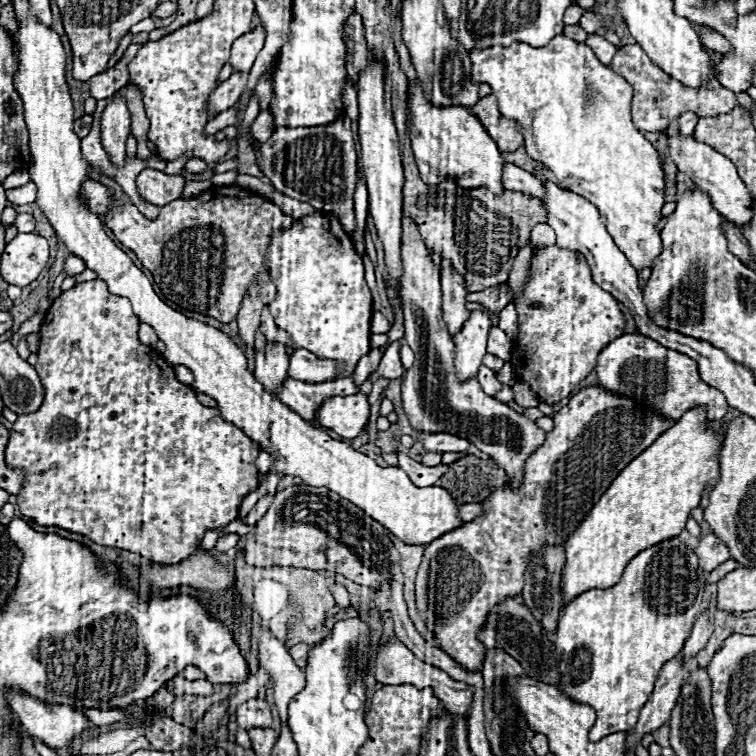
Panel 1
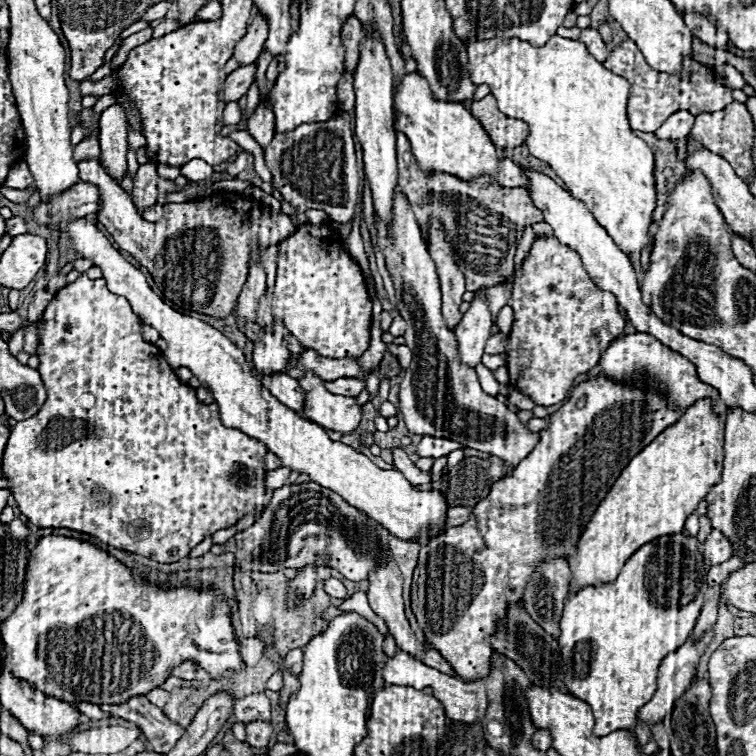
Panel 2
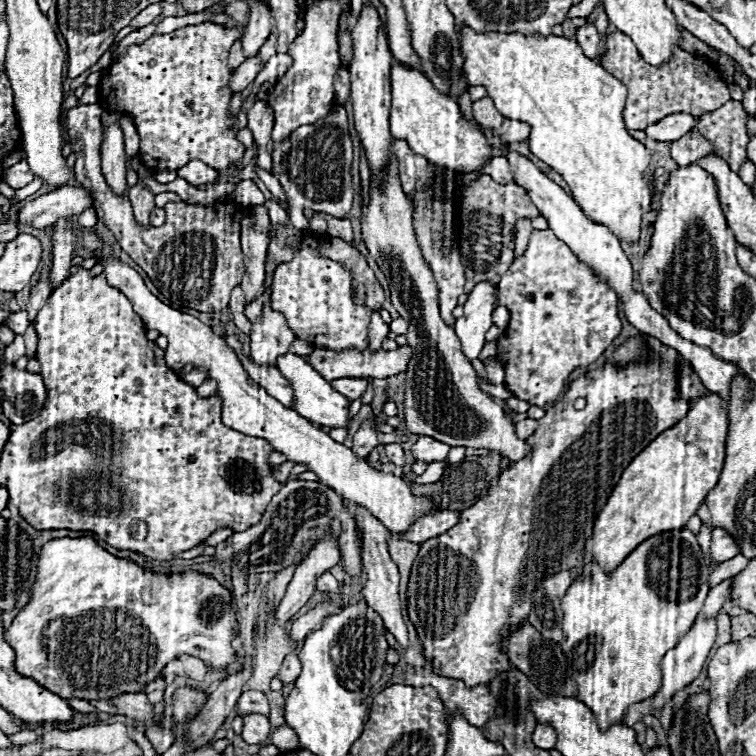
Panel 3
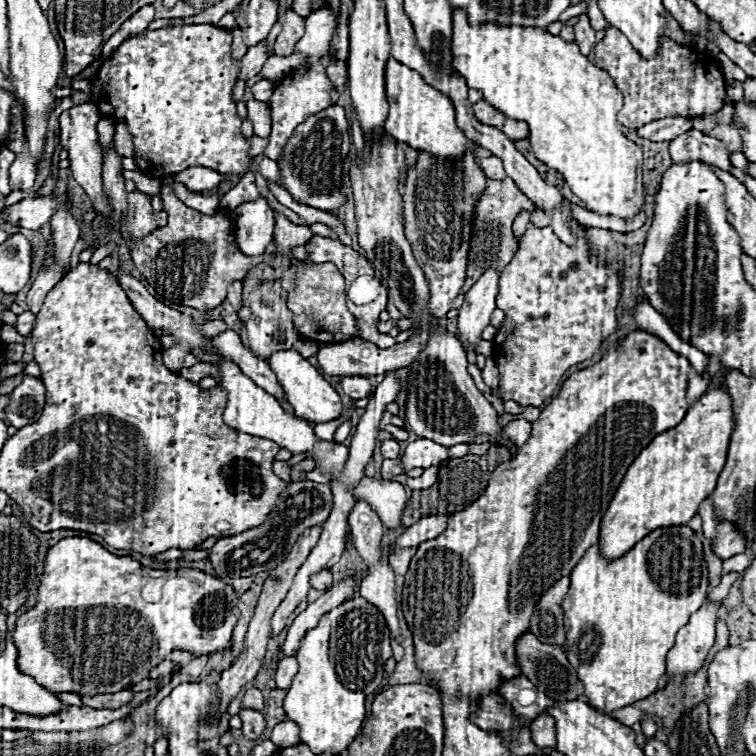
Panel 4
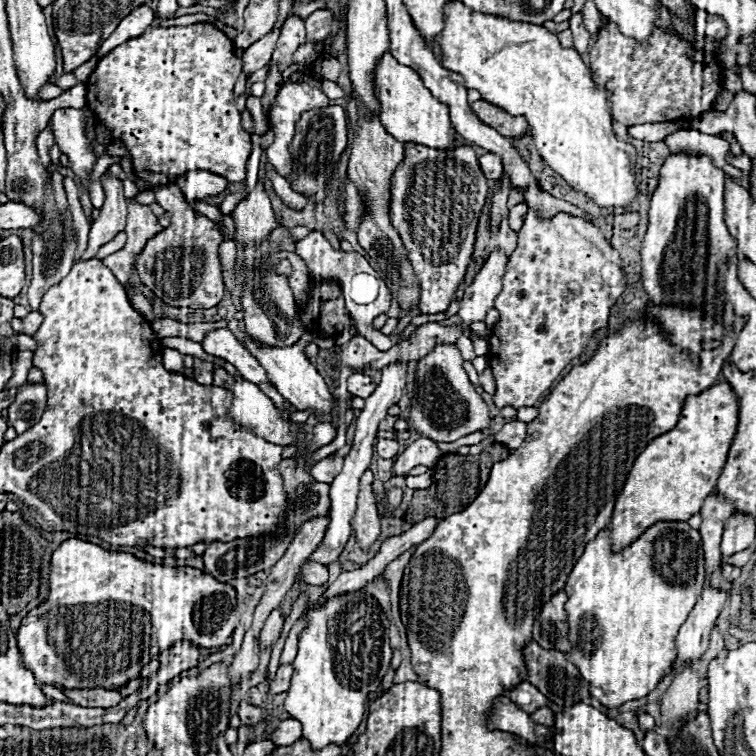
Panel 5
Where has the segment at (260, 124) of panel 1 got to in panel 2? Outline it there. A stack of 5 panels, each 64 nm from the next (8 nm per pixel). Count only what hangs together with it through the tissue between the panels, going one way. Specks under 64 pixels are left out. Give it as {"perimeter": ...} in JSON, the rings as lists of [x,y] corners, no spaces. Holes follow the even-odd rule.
{"perimeter":[[[262,100],[254,114],[248,118],[248,132],[262,148],[270,144],[270,140],[274,138],[274,112],[268,102]]]}

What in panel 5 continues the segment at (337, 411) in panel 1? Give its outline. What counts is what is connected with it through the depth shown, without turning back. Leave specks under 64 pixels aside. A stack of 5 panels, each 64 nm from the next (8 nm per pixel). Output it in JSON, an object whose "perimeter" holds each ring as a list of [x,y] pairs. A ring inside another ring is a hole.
{"perimeter":[[[304,330],[302,332],[302,338],[296,342],[296,344],[292,344],[292,346],[282,346],[282,348],[278,348],[278,346],[274,346],[274,348],[270,348],[270,346],[264,346],[264,344],[260,344],[260,342],[256,342],[254,338],[246,338],[244,340],[244,346],[246,346],[246,350],[260,362],[260,366],[266,370],[266,376],[268,376],[268,380],[270,380],[270,384],[292,404],[292,406],[296,406],[298,410],[312,410],[312,412],[332,412],[332,408],[336,406],[336,398],[328,392],[328,388],[326,388],[326,384],[324,384],[324,378],[316,372],[316,368],[310,364],[310,360],[306,358],[306,354],[304,354],[304,348],[312,342],[316,338],[316,334],[314,332],[310,332],[310,330]]]}

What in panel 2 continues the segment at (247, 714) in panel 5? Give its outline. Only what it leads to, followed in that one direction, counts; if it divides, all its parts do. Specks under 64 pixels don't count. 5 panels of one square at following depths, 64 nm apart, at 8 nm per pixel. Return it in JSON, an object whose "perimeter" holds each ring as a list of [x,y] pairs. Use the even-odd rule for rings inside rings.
{"perimeter":[[[254,720],[246,724],[246,742],[254,748],[260,748],[262,752],[268,750],[270,744],[270,736],[272,736],[272,726],[264,720]]]}

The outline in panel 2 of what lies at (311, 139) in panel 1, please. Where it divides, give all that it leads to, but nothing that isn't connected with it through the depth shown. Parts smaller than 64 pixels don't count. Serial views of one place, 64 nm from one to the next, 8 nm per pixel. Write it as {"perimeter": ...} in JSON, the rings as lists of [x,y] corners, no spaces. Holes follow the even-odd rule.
{"perimeter":[[[338,110],[326,122],[302,124],[300,128],[286,132],[280,138],[276,134],[266,150],[266,166],[270,168],[284,200],[288,200],[292,208],[296,208],[296,214],[290,216],[296,228],[308,222],[304,216],[308,208],[324,210],[336,222],[352,220],[358,198],[358,170],[350,118],[344,110]],[[278,140],[282,144],[278,144]]]}

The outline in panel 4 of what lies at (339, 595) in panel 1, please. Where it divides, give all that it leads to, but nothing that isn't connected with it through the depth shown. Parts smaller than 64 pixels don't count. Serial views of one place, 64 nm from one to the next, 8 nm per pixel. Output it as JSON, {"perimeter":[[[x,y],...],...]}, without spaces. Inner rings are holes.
{"perimeter":[[[318,570],[316,574],[312,574],[310,584],[312,584],[312,588],[316,588],[316,590],[326,590],[326,588],[330,588],[330,586],[332,586],[332,574],[330,574],[330,570]]]}

